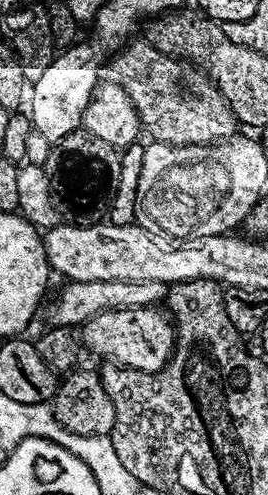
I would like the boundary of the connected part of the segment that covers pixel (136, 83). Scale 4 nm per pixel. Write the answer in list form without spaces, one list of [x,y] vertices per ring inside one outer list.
[[[145,39],[132,40],[124,44],[114,54],[111,61],[110,76],[129,95],[133,107],[139,116],[139,124],[147,129],[159,141],[170,147],[190,147],[192,145],[210,145],[236,136],[237,122],[229,103],[221,95],[221,91],[190,61],[181,61],[157,51]]]

